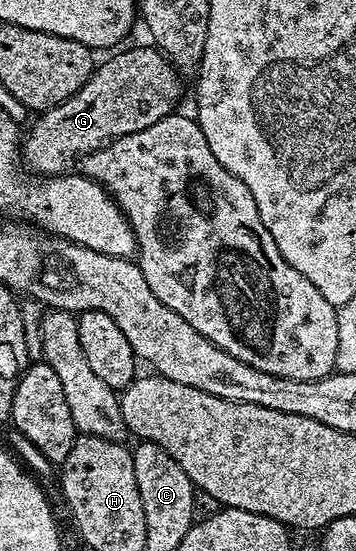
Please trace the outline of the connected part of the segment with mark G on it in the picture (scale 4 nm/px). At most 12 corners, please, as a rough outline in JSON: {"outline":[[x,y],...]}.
{"outline":[[159,49],[113,52],[37,116],[22,161],[40,177],[177,112]]}

